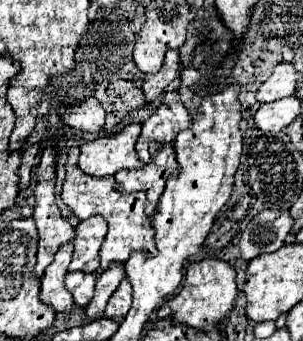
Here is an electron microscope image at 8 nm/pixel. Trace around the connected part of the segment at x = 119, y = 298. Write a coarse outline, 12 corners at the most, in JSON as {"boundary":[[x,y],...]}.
{"boundary":[[128,278],[110,296],[106,318],[124,318],[132,304]]}

